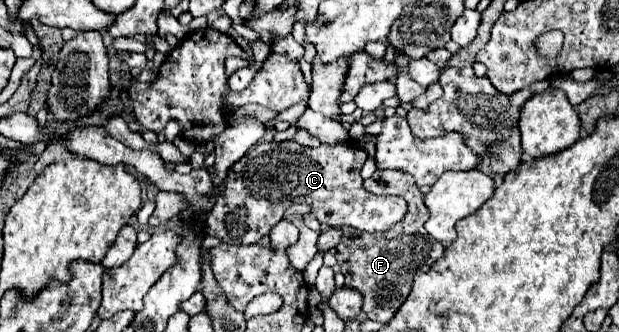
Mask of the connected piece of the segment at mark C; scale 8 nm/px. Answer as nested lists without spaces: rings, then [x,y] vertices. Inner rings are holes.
[[[294,140],[256,144],[228,172],[224,190],[206,216],[206,234],[220,238],[224,244],[256,244],[282,220],[282,214],[292,204],[310,204],[316,218],[332,228],[354,226],[366,232],[384,232],[392,228],[402,218],[402,214],[406,214],[408,205],[400,196],[374,196],[362,188],[360,168],[366,162],[366,158],[368,154],[356,144],[320,144],[318,148],[306,148],[296,144]]]

